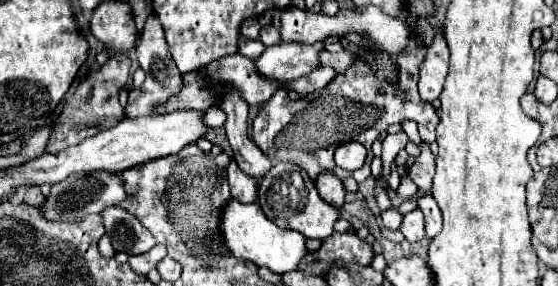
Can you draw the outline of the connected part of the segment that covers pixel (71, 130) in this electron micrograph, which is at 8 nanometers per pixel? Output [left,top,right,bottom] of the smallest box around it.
[46,52,130,152]

